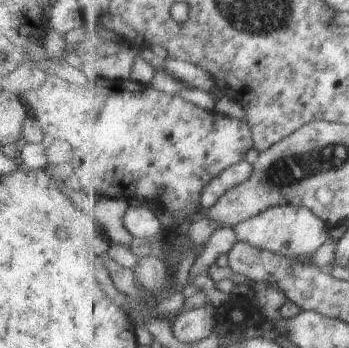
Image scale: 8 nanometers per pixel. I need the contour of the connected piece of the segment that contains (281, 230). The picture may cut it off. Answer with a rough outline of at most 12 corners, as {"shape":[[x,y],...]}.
{"shape":[[272,206],[234,228],[238,241],[311,255],[330,227],[310,209]]}

